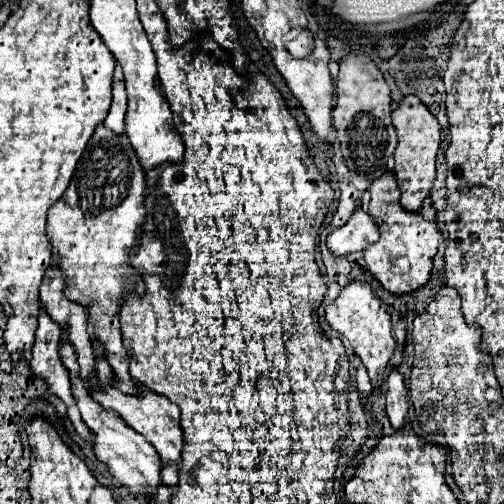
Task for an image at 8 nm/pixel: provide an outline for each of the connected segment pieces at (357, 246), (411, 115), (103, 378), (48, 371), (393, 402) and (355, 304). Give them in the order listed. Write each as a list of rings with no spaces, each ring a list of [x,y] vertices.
[[[357,208],[345,226],[333,230],[327,236],[327,248],[333,256],[349,256],[353,252],[365,250],[369,244],[377,240],[379,240],[377,224],[363,208]]]
[[[405,96],[393,112],[393,126],[399,136],[395,148],[395,178],[401,190],[401,206],[409,212],[419,212],[435,180],[435,156],[441,142],[441,126],[427,106],[417,96]]]
[[[93,340],[93,354],[95,354],[95,378],[99,384],[99,390],[91,390],[89,394],[97,404],[101,404],[105,410],[115,410],[121,414],[121,418],[139,434],[143,434],[149,444],[157,450],[161,456],[163,468],[161,468],[161,482],[165,486],[177,486],[179,482],[179,464],[181,464],[181,448],[183,448],[183,430],[179,426],[179,408],[177,404],[169,402],[169,398],[155,394],[147,388],[143,388],[139,394],[123,394],[113,386],[113,370],[109,362],[105,360],[105,348],[99,340]]]
[[[41,310],[39,314],[39,328],[35,334],[35,344],[33,344],[33,358],[31,358],[31,370],[35,376],[43,378],[49,384],[49,390],[59,396],[67,408],[69,408],[69,420],[73,422],[77,434],[83,440],[93,440],[91,430],[83,424],[79,412],[77,412],[77,404],[71,392],[71,380],[69,380],[69,372],[65,372],[65,366],[61,364],[59,358],[59,338],[61,338],[61,326],[57,326],[51,316]]]
[[[393,368],[389,374],[389,380],[387,380],[387,416],[389,416],[389,422],[395,430],[403,428],[407,410],[409,410],[407,386],[405,386],[399,370]]]
[[[349,282],[341,290],[341,294],[337,296],[337,300],[325,308],[325,320],[327,320],[327,324],[335,332],[339,332],[343,338],[349,340],[353,352],[361,358],[363,366],[367,368],[369,378],[371,378],[371,384],[375,388],[381,386],[383,384],[383,378],[385,378],[387,364],[393,358],[393,352],[395,352],[397,342],[395,342],[393,332],[391,332],[391,320],[389,320],[387,308],[373,294],[371,286],[369,284],[363,284],[363,282]]]

